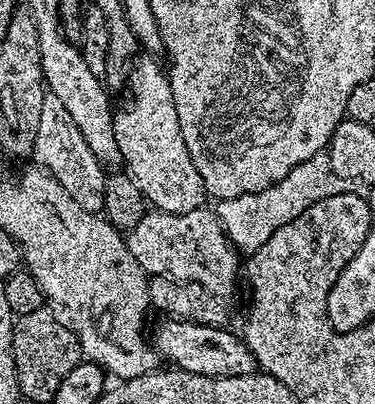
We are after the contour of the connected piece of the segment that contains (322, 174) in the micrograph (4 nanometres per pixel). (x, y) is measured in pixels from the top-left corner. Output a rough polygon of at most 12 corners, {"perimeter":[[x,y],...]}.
{"perimeter":[[314,154],[277,184],[220,201],[223,233],[253,252],[353,184]]}

